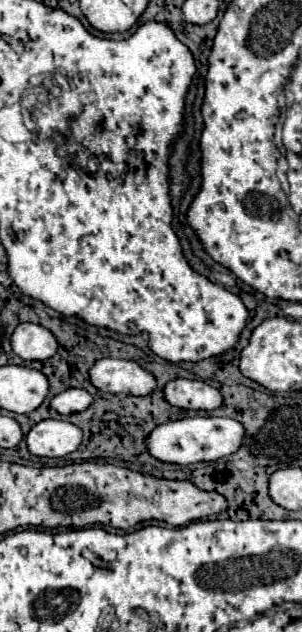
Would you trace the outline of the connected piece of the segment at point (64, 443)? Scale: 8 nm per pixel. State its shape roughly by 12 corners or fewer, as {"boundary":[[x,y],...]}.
{"boundary":[[42,420],[26,436],[34,456],[60,458],[82,442],[64,420]]}

